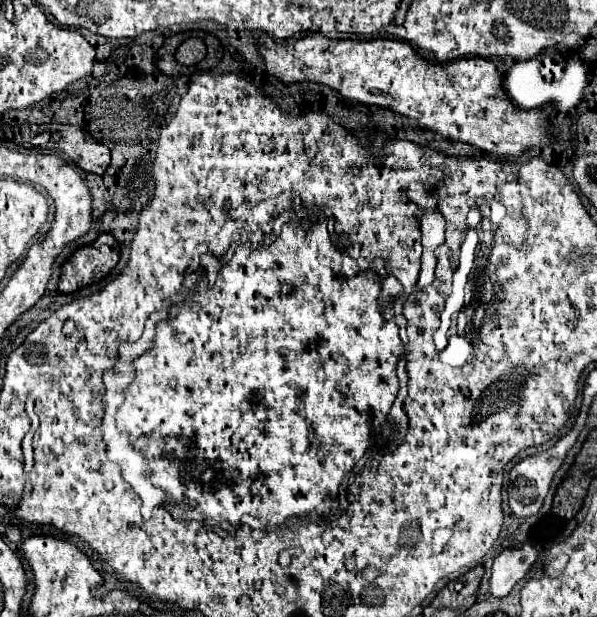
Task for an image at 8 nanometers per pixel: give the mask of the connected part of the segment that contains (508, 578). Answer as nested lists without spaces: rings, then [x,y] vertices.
[[[529,544],[517,548],[505,548],[493,562],[493,574],[489,580],[489,590],[495,598],[503,598],[511,588],[529,572],[537,558],[537,550]]]

